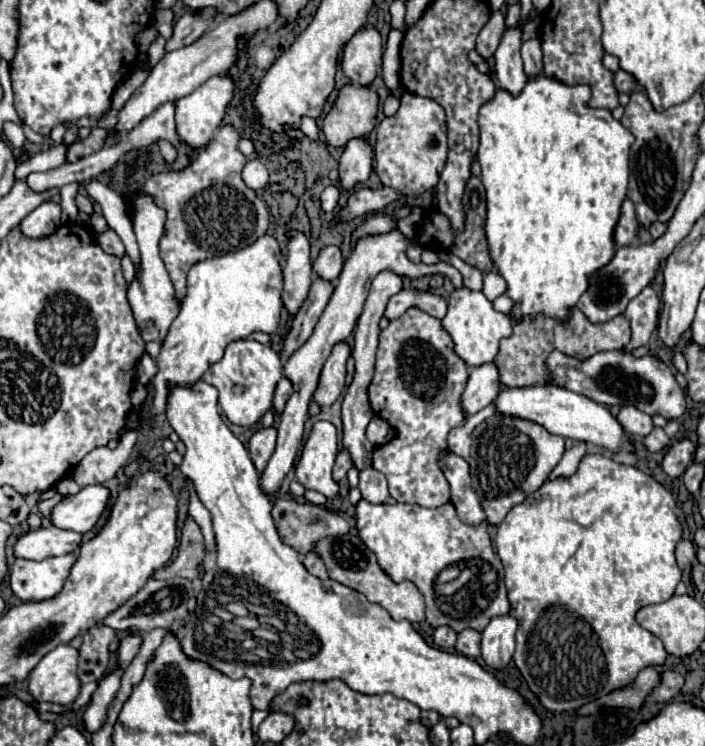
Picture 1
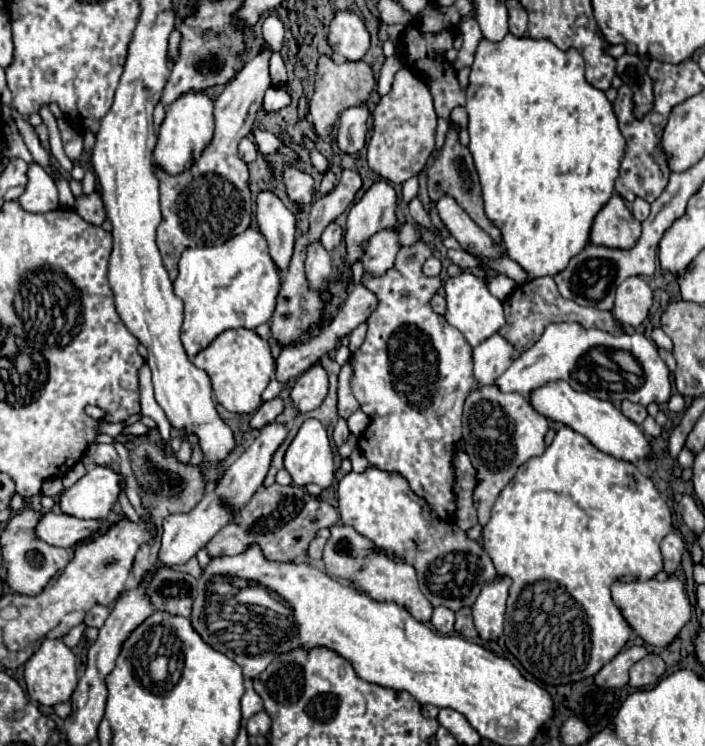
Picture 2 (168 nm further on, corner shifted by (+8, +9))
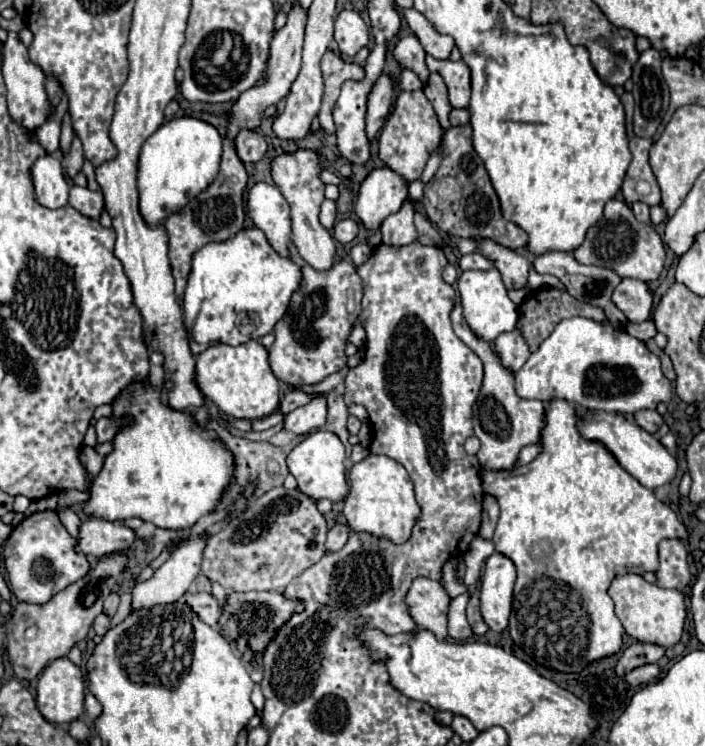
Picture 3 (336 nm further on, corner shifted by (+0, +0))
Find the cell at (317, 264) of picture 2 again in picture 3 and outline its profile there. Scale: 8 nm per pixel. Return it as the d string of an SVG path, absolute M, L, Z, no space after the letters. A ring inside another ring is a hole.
M297 150L295 154L283 154L273 158L271 162L273 182L279 186L281 194L291 206L291 224L293 224L291 242L297 246L299 254L307 264L311 264L319 272L325 272L333 266L335 238L319 222L319 210L325 200L323 196L325 184L319 180L319 170L321 170L319 160L313 150Z

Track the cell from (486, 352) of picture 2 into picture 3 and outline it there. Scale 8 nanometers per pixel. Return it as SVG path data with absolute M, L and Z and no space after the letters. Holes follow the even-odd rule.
M513 330L511 334L501 334L493 342L493 348L495 348L501 364L513 374L519 372L519 368L527 362L529 354L531 354L519 330Z

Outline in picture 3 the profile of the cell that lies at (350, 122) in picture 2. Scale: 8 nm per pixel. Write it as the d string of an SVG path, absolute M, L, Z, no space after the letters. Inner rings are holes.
M379 76L373 84L369 98L367 98L367 114L365 114L365 132L367 138L373 140L377 132L381 130L389 110L391 110L391 98L393 98L393 82L389 76Z

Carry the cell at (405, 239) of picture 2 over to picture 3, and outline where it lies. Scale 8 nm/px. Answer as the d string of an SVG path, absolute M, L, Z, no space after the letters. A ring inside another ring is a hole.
M415 214L415 228L417 228L417 234L419 234L417 240L421 244L425 244L425 246L441 246L443 244L439 230L435 226L431 226L431 222L427 222L425 216Z

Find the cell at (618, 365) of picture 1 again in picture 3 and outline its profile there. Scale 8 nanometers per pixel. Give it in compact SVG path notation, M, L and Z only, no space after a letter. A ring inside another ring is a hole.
M569 318L557 324L553 334L515 374L515 392L529 400L567 400L595 412L633 414L643 408L655 410L659 402L669 404L673 386L661 372L661 360L647 350L645 342L611 324Z

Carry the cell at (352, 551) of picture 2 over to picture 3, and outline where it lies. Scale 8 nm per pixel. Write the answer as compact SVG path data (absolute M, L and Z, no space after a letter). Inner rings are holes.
M423 576L415 578L405 594L405 604L419 628L431 630L439 640L447 638L449 598L439 582Z

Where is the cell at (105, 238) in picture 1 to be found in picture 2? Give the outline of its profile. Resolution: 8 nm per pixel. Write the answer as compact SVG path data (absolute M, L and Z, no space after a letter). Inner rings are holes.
M93 191L91 195L75 197L73 209L75 209L85 221L89 221L89 223L93 223L93 225L101 225L101 223L107 219L99 191Z

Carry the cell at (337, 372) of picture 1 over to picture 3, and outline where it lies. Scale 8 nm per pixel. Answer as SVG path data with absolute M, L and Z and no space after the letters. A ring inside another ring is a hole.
M317 394L311 398L309 404L293 410L285 418L285 430L291 430L295 434L309 434L325 424L327 418L327 396Z

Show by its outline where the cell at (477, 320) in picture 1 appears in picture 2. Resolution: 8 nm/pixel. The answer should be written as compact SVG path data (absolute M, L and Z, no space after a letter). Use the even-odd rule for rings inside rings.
M463 271L463 273L447 279L447 283L445 283L445 295L447 295L447 315L445 315L447 323L451 327L455 327L457 331L461 331L463 337L473 347L479 345L481 341L485 341L487 337L491 337L493 333L497 333L505 325L503 305L487 289L487 279L477 277L473 273L469 273L469 271Z

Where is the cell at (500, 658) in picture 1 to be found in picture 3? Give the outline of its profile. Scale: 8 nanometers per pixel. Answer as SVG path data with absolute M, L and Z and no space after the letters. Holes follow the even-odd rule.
M497 552L487 558L481 578L481 614L493 632L503 632L507 628L515 578L515 566L509 558Z

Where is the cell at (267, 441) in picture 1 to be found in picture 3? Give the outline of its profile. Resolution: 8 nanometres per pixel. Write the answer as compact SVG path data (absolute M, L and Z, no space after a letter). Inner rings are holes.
M291 390L289 394L285 394L283 398L281 398L281 404L279 404L279 412L283 414L283 416L287 416L289 412L293 412L295 408L299 408L299 406L303 406L303 404L307 404L311 400L311 394L305 394L305 392L297 392L297 390Z

